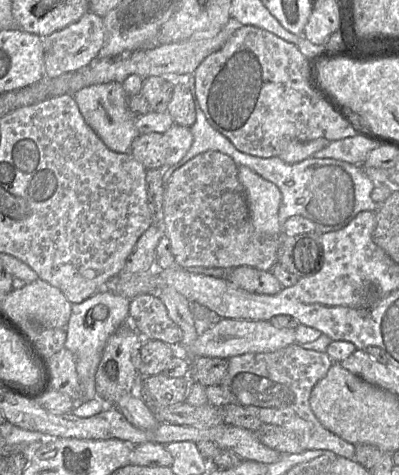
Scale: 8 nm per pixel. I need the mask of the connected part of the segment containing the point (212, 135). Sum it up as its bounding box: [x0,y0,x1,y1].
[176,77,378,234]

